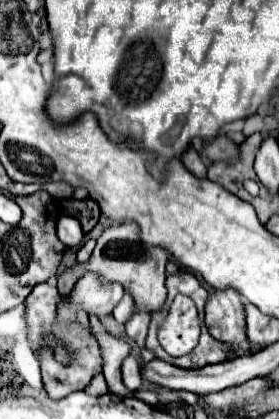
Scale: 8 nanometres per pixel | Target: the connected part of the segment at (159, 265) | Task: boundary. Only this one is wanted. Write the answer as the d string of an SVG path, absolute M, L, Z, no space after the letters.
M121 222L117 226L109 226L103 230L103 234L97 238L97 246L93 250L93 256L87 264L79 264L79 268L69 268L59 276L59 294L67 296L73 288L73 284L85 274L85 272L99 272L109 282L119 282L123 288L127 288L135 302L141 304L145 310L155 312L165 304L167 288L165 288L165 264L167 264L167 250L159 246L143 244L139 238L139 226L135 222Z

